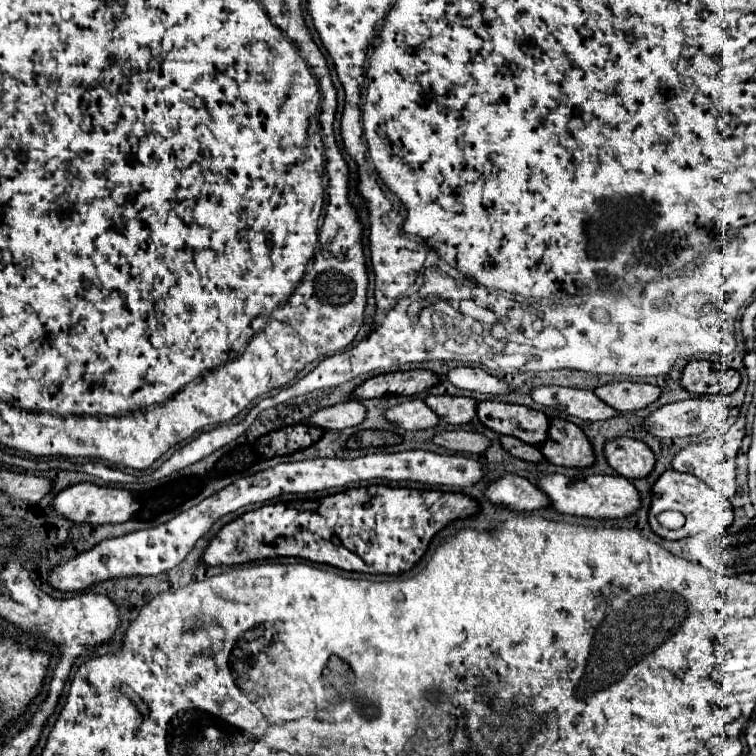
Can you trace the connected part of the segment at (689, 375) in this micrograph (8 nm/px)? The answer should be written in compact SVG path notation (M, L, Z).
M690 361L682 375L682 387L694 395L734 393L740 385L740 373L724 363Z

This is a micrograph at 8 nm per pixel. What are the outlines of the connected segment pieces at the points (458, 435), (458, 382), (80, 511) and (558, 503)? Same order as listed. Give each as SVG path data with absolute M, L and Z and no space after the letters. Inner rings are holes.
M444 431L438 433L434 437L434 443L440 447L446 447L450 451L484 451L486 447L490 447L490 439L482 433L474 433L474 431Z
M456 367L448 373L448 381L460 389L488 395L506 395L512 391L512 387L506 381L490 375L480 367Z
M78 483L64 491L60 491L54 501L54 509L62 513L66 519L74 523L90 523L90 525L106 525L106 523L124 523L128 521L136 511L140 501L136 499L136 493L128 489L114 489L114 487L98 487L94 483Z
M544 475L538 481L538 487L550 497L550 503L562 515L574 517L588 517L588 519L624 519L638 511L640 507L640 493L620 475L590 475L588 479L570 479L564 475Z

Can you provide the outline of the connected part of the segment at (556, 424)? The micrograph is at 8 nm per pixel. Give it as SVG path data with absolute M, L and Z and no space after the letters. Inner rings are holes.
M552 419L550 437L540 449L554 465L584 469L594 463L594 449L584 431L564 419Z

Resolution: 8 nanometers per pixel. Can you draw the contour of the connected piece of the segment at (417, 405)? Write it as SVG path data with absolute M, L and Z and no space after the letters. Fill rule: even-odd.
M412 399L388 409L386 419L408 431L430 429L440 423L440 417L432 409L428 409L428 405L422 399Z

